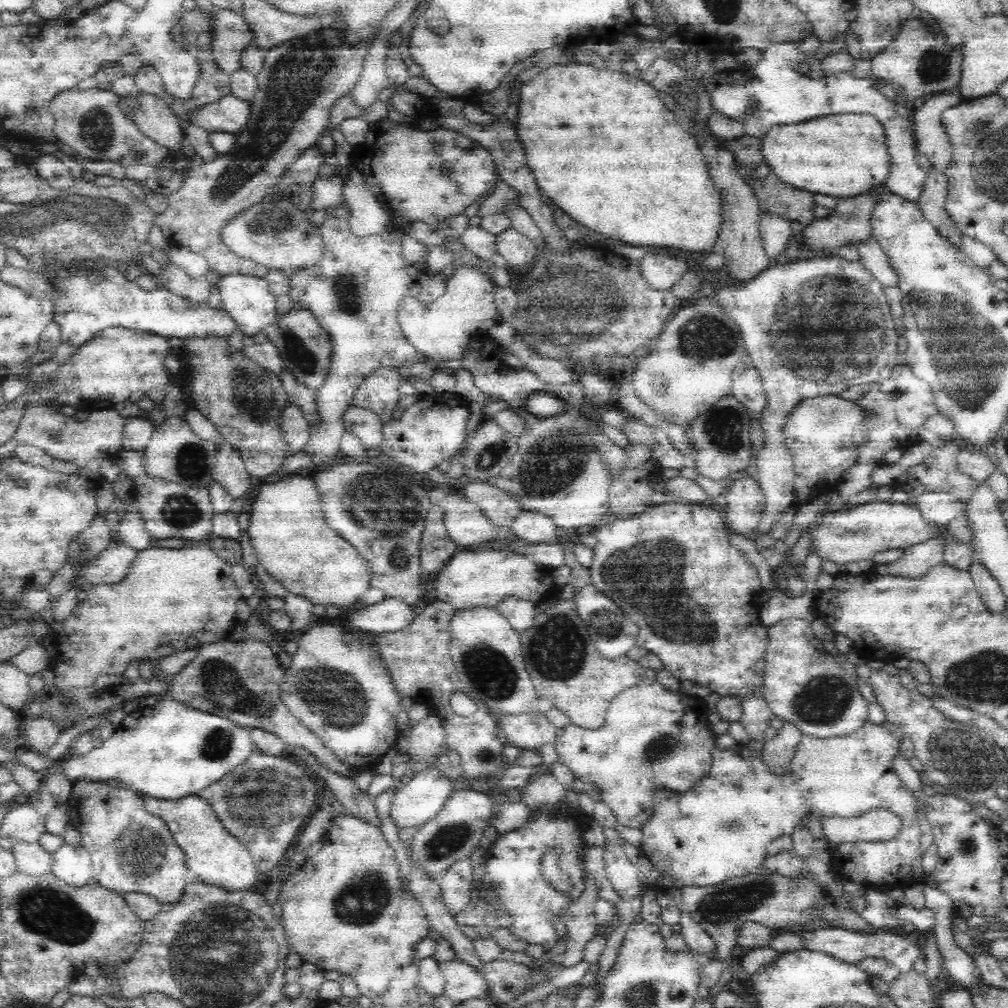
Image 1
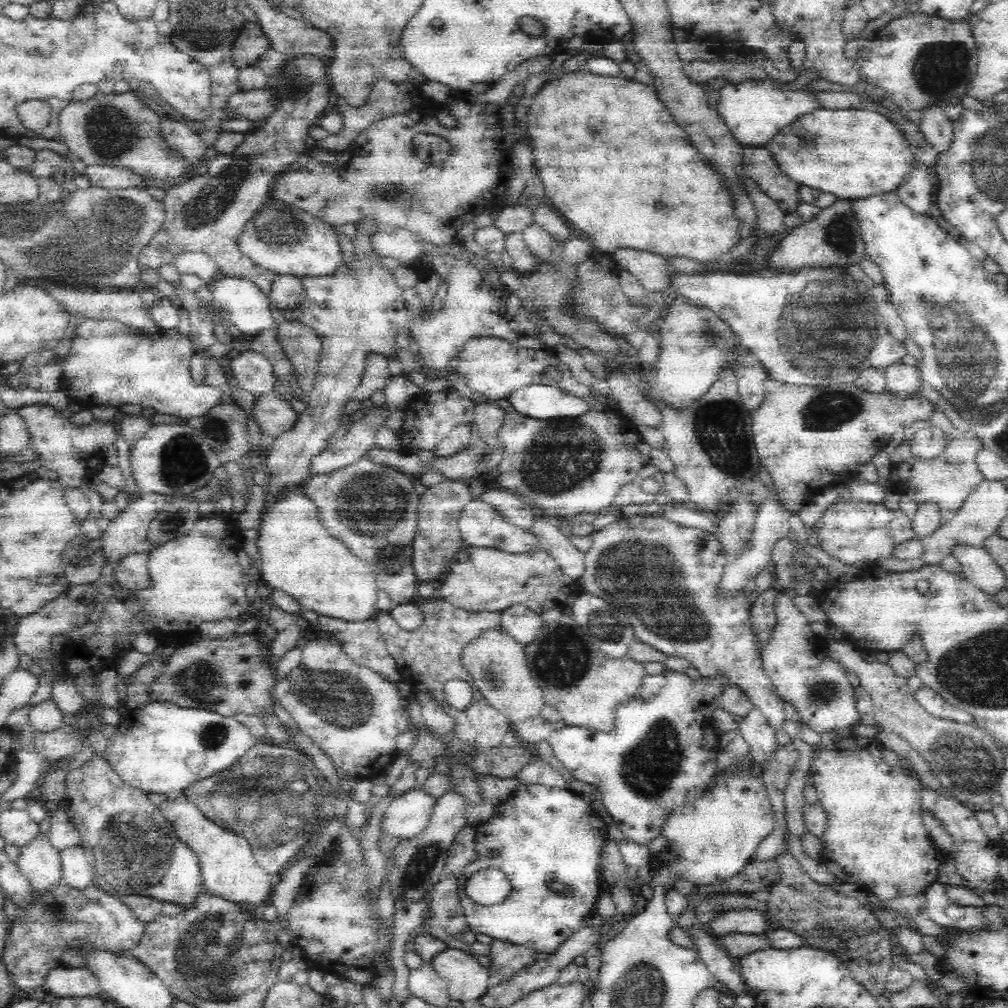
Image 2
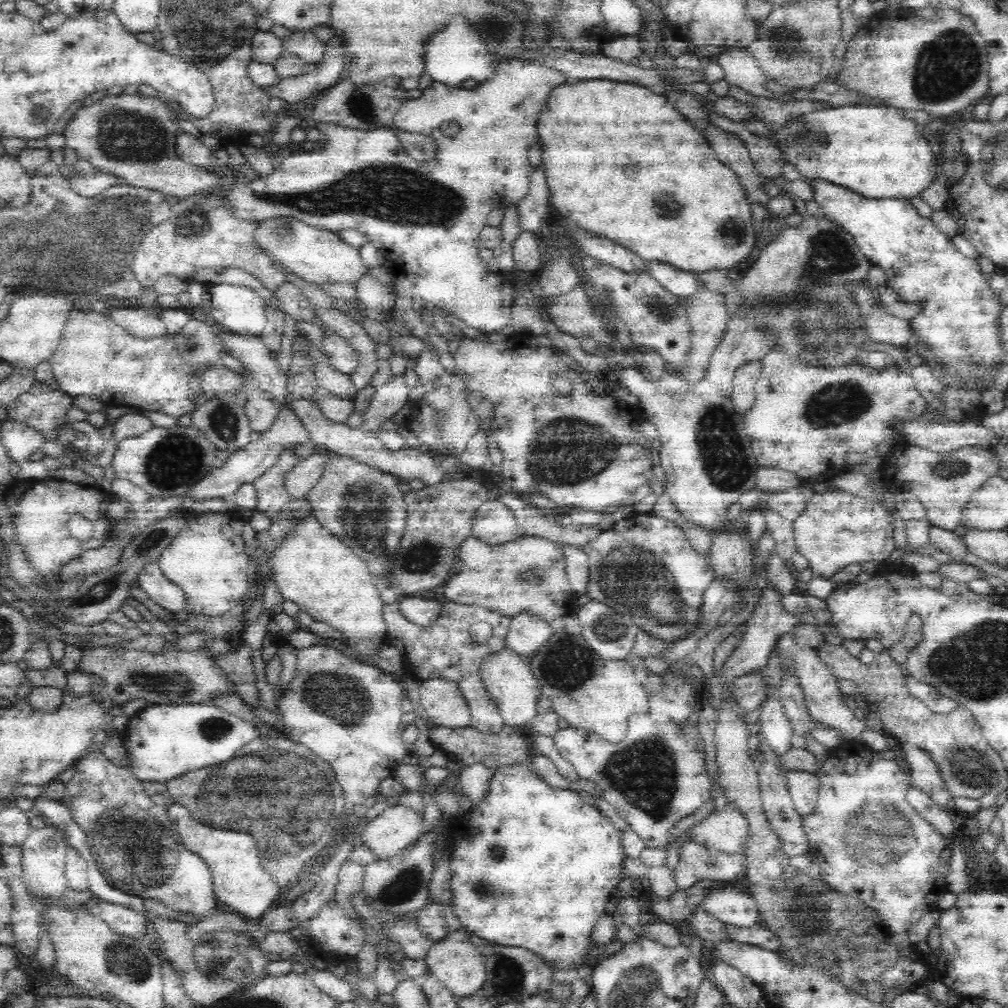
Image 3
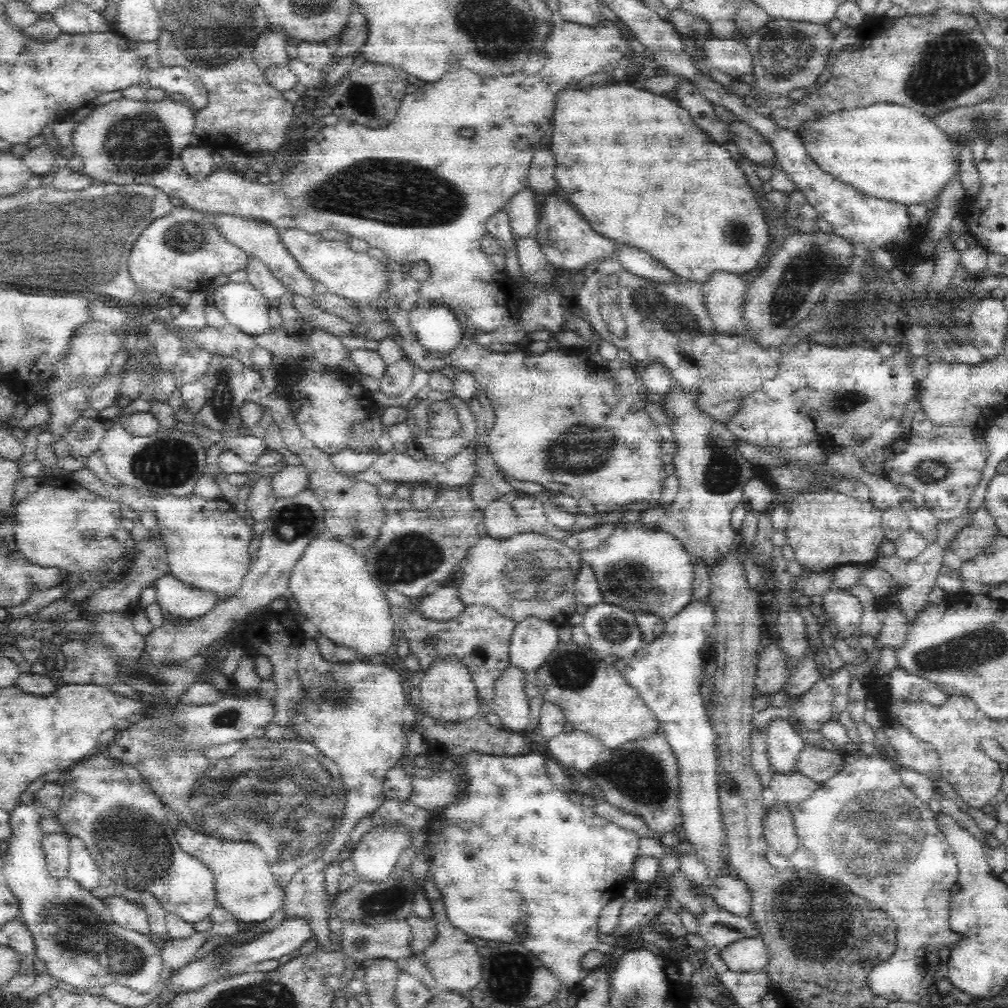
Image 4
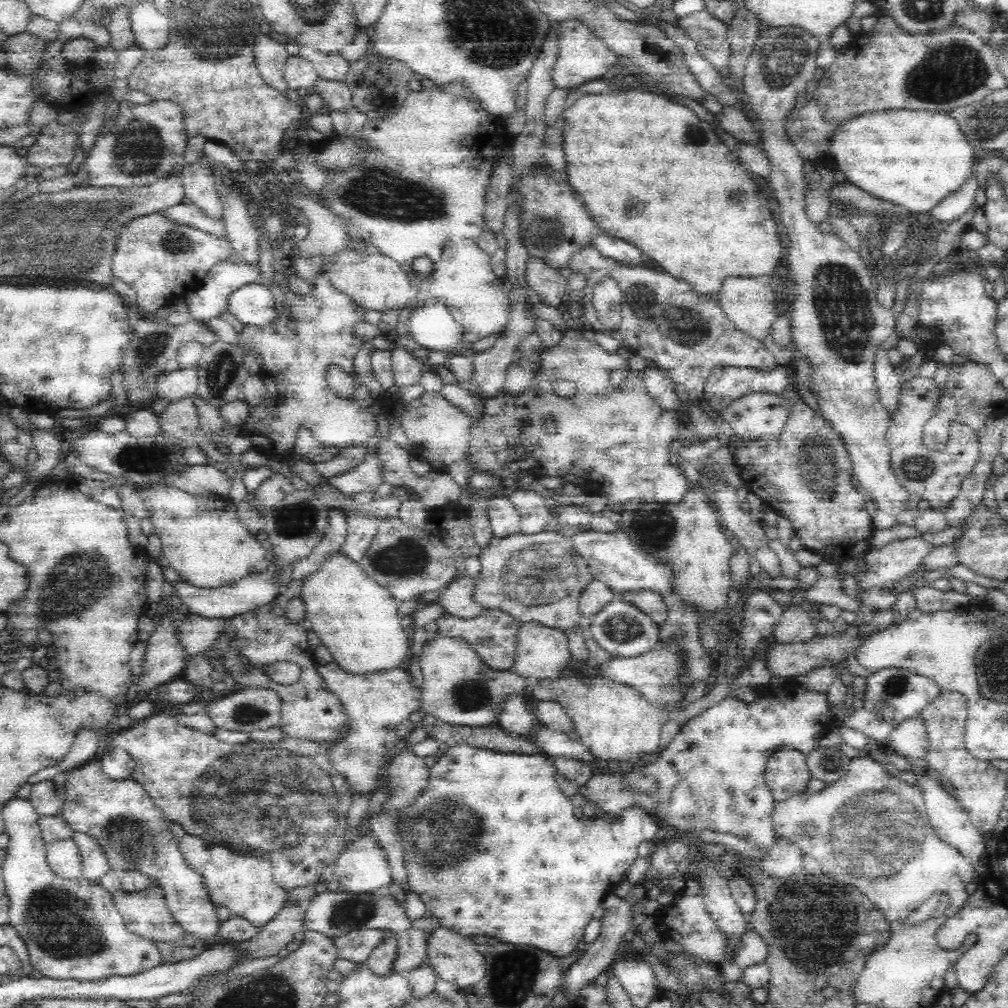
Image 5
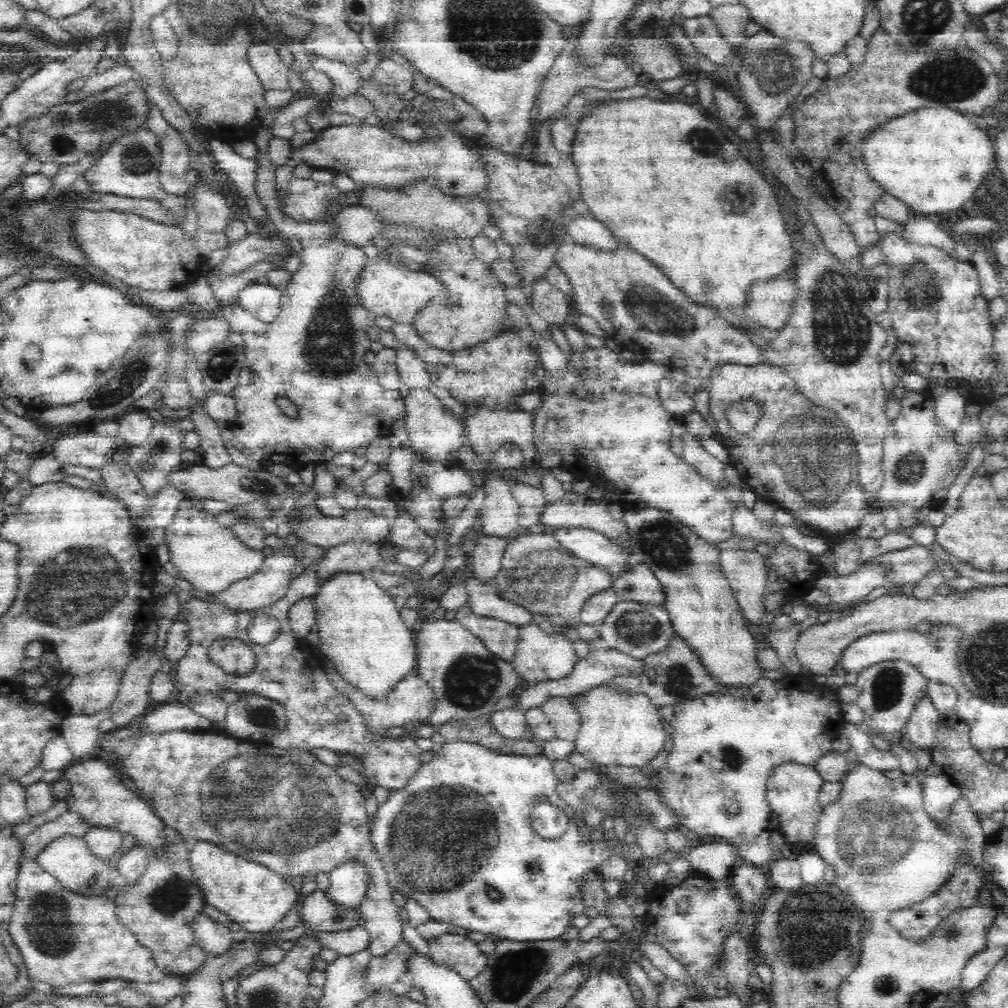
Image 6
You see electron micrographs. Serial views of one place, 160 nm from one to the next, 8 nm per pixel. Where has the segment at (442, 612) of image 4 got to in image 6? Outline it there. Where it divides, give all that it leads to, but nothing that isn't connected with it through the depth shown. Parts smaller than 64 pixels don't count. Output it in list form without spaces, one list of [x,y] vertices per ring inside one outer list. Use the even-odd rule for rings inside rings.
[[[470,577],[466,588],[468,603],[474,614],[501,620],[514,627],[523,627],[533,622],[532,613],[522,605],[502,599],[495,584],[478,583]]]

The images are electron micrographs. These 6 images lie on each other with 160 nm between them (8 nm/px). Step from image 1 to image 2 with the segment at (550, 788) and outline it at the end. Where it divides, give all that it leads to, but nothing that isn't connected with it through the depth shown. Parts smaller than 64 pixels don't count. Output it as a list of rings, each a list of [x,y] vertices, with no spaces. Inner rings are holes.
[[[537,756],[528,762],[516,777],[519,782],[526,784],[543,784],[548,788],[568,788],[567,776],[559,773],[555,765]]]

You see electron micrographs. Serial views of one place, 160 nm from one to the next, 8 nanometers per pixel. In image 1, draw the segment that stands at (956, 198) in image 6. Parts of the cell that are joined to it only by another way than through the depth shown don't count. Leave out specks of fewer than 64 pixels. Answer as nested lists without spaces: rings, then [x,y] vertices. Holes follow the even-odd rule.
[[[866,114],[827,115],[799,124],[782,124],[763,138],[761,151],[782,182],[837,199],[880,192],[891,169],[886,131],[876,117]]]

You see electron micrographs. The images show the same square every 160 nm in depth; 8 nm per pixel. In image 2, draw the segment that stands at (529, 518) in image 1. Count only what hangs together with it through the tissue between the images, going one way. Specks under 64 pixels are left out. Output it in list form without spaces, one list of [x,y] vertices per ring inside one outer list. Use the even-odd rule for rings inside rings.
[[[543,518],[536,519],[531,534],[536,536],[540,547],[554,557],[560,570],[579,583],[585,571],[585,554],[574,547],[572,539],[564,536],[558,527],[548,524]]]

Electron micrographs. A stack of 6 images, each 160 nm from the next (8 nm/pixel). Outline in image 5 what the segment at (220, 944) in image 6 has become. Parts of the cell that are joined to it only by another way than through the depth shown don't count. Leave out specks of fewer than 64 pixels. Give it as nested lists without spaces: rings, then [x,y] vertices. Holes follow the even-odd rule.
[[[98,758],[67,772],[65,779],[65,800],[60,815],[70,825],[74,832],[84,832],[93,836],[101,844],[107,854],[109,866],[117,868],[121,873],[128,868],[135,868],[146,873],[149,879],[155,880],[164,891],[165,899],[174,915],[176,922],[191,936],[194,936],[204,947],[214,946],[223,942],[220,936],[221,921],[217,917],[217,906],[210,900],[204,887],[204,879],[190,868],[184,860],[184,855],[178,841],[170,830],[171,822],[164,818],[162,811],[152,803],[144,787],[132,778],[112,780],[104,771]]]

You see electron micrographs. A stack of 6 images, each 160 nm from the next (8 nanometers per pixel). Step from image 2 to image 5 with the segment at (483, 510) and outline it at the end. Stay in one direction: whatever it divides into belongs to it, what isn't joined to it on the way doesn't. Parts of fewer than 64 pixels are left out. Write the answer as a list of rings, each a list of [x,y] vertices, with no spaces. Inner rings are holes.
[[[498,496],[490,499],[485,512],[494,537],[507,538],[519,533],[520,514],[508,497]]]

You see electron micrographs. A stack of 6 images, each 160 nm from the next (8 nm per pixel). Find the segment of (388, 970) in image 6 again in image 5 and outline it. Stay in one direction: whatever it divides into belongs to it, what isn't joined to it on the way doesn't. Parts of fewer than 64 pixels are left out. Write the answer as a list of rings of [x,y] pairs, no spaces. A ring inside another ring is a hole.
[[[414,927],[397,934],[398,951],[393,963],[393,973],[408,974],[427,960],[427,934]]]

